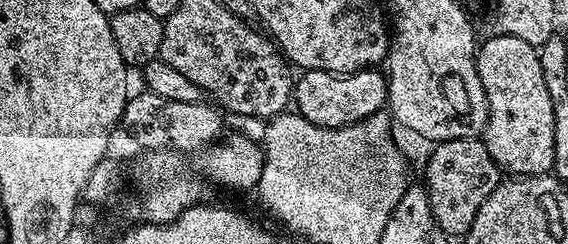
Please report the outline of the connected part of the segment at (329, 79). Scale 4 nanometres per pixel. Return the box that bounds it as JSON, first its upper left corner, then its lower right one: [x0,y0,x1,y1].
[292,70,387,128]

